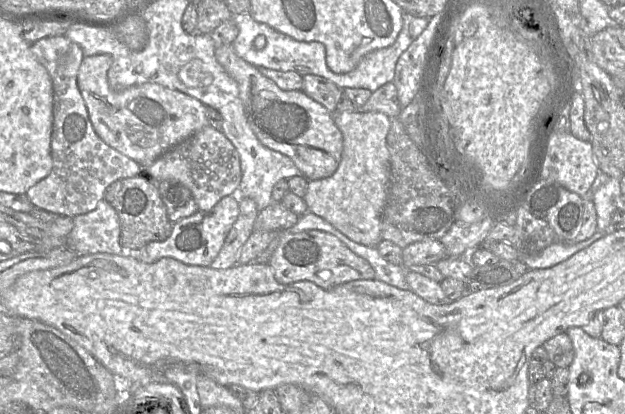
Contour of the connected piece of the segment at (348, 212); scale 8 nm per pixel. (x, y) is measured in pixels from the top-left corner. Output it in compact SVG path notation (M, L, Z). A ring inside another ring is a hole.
M382 112L332 113L343 136L343 152L337 170L330 177L308 181L304 201L308 212L330 223L352 241L376 247L381 238L381 216L390 184L390 153L387 135L390 117Z

